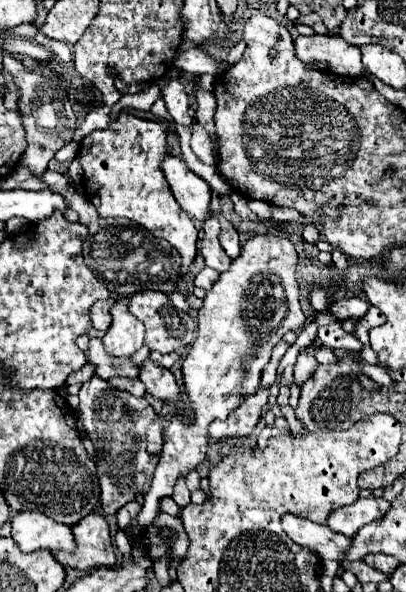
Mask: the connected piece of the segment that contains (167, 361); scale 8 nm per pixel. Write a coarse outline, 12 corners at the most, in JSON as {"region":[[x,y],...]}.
{"region":[[150,352],[150,360],[172,368],[178,354]]}

